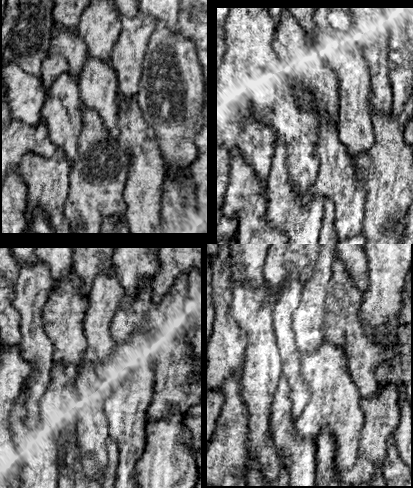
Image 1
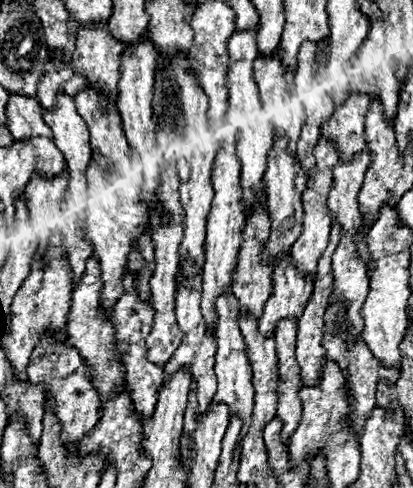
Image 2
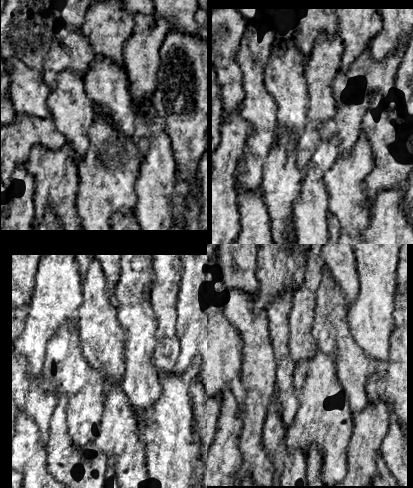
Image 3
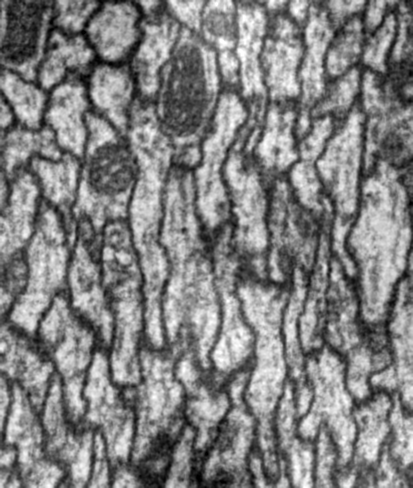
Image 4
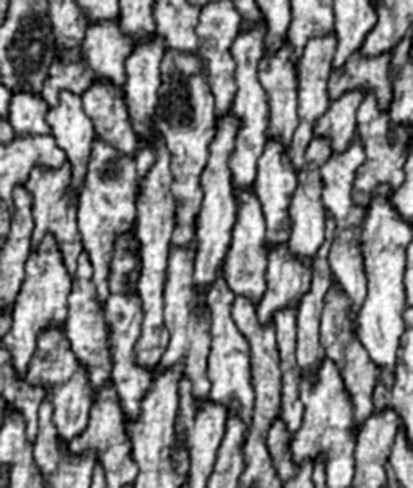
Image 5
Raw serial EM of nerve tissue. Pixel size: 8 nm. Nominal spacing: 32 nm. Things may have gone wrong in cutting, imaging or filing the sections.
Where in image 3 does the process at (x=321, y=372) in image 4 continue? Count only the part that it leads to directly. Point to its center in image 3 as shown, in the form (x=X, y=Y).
(x=325, y=418)

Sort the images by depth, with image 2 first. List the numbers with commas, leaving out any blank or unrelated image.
2, 5, 3, 1, 4

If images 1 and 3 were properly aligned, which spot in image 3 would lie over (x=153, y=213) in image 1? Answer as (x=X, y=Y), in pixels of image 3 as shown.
(x=162, y=204)

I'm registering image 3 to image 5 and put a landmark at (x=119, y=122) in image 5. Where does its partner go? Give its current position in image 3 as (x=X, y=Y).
(x=120, y=107)

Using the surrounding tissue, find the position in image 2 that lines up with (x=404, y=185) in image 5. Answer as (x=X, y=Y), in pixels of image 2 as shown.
(x=412, y=188)

